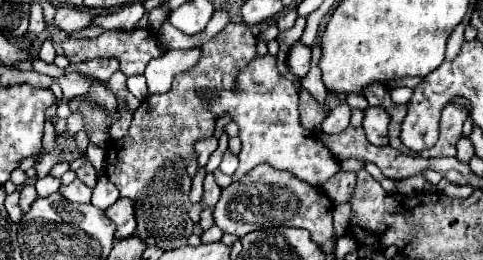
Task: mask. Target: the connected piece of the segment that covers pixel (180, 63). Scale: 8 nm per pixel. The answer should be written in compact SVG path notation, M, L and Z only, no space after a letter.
M201 48L169 50L163 56L153 58L145 68L149 94L169 92L175 76L191 70L199 60L201 60Z

